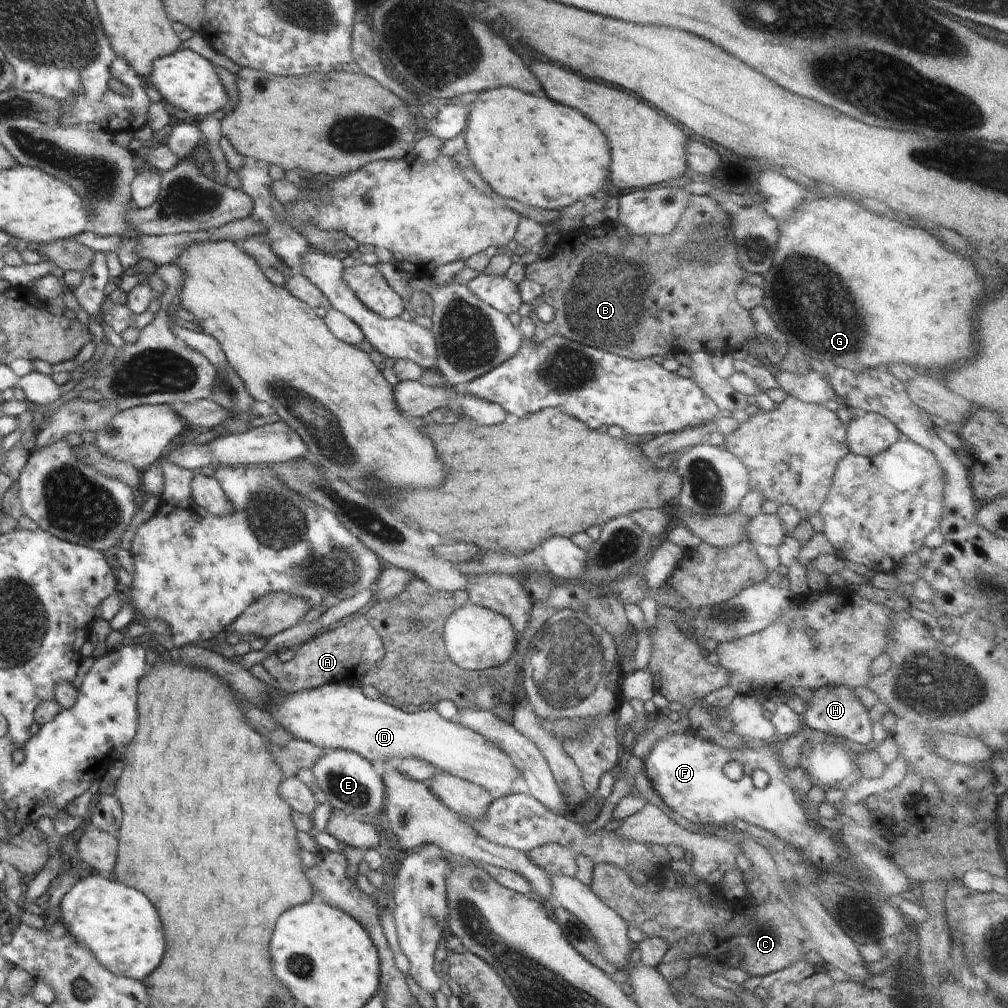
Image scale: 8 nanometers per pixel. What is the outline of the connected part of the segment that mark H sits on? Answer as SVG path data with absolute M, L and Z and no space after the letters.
M844 686L822 687L814 690L812 698L805 700L806 707L802 714L805 729L814 728L822 732L835 734L838 738L858 742L860 746L868 747L872 744L875 725L872 723L869 710L860 704L853 689Z

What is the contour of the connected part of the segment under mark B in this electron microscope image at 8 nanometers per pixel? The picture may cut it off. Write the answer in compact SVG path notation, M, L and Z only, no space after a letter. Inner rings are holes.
M691 195L680 222L666 236L632 234L620 238L610 222L599 229L582 226L562 231L551 256L524 268L526 278L537 281L544 288L544 294L529 304L534 309L529 316L536 325L533 343L542 344L550 336L563 336L625 359L642 359L642 356L655 354L664 357L660 364L673 373L680 366L690 367L692 354L696 352L735 354L756 334L750 311L742 308L734 296L734 290L744 280L746 272L738 264L742 244L736 242L736 238L742 238L742 228L730 236L730 226L730 216L713 198ZM542 304L554 308L551 323L543 322L537 316L535 309Z

